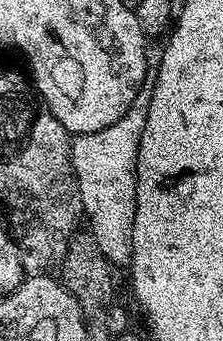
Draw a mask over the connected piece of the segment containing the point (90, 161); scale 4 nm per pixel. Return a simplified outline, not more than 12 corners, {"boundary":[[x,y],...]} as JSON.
{"boundary":[[153,100],[71,139],[85,222],[112,267],[130,267],[135,165]]}

